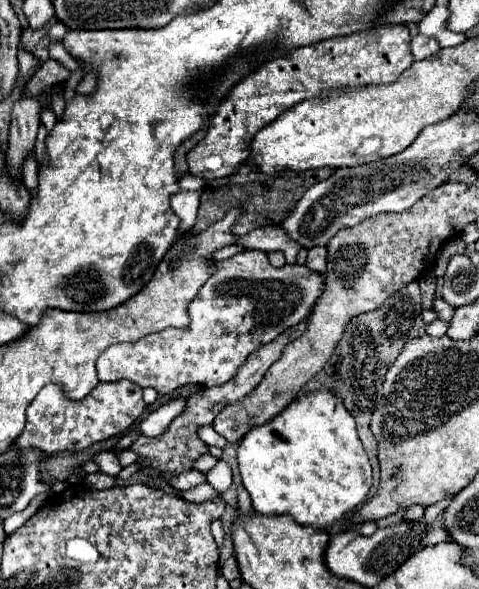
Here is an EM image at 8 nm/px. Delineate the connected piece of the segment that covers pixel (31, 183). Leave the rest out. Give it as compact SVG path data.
M34 152L29 154L23 164L23 182L25 182L25 188L29 190L29 194L35 196L35 192L37 192L37 182L39 182L39 174Z

